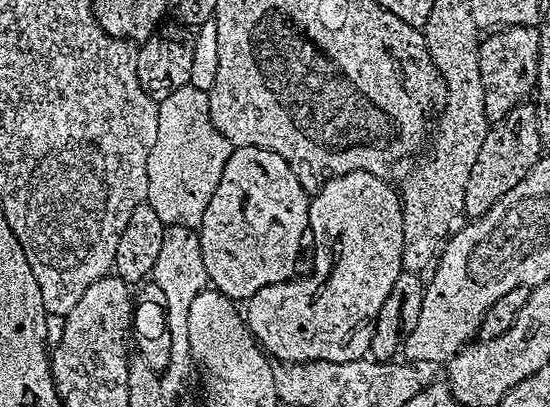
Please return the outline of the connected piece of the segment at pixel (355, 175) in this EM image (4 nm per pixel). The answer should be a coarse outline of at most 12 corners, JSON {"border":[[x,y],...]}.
{"border":[[379,174],[308,203],[309,278],[246,299],[277,363],[349,362],[402,272],[404,208]]}

